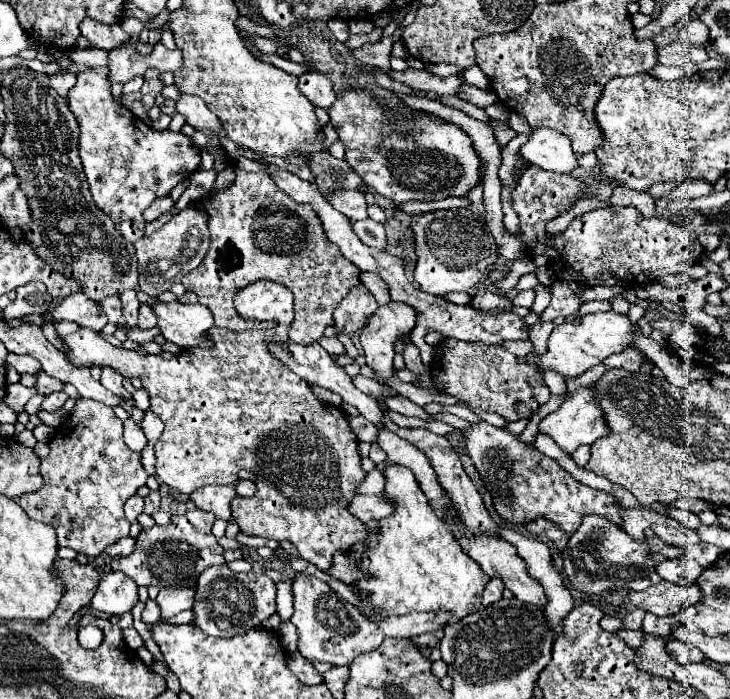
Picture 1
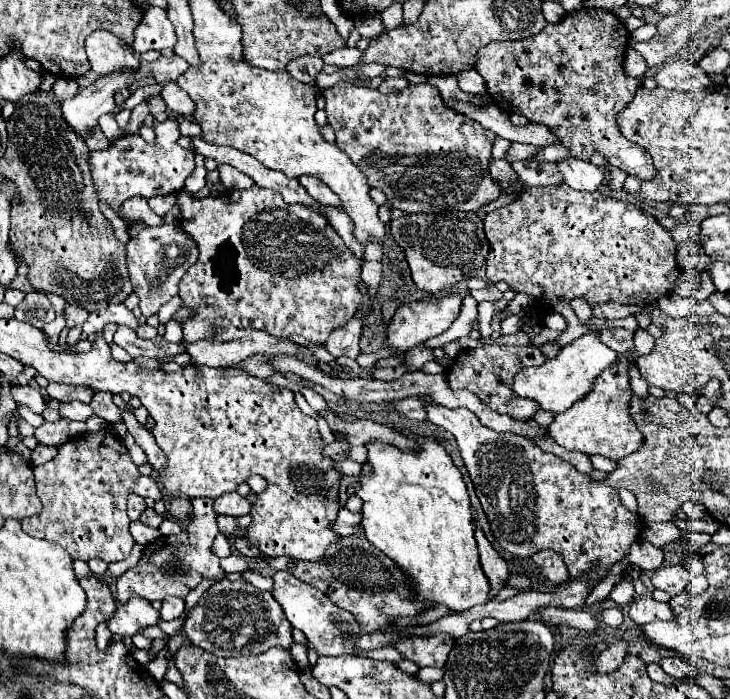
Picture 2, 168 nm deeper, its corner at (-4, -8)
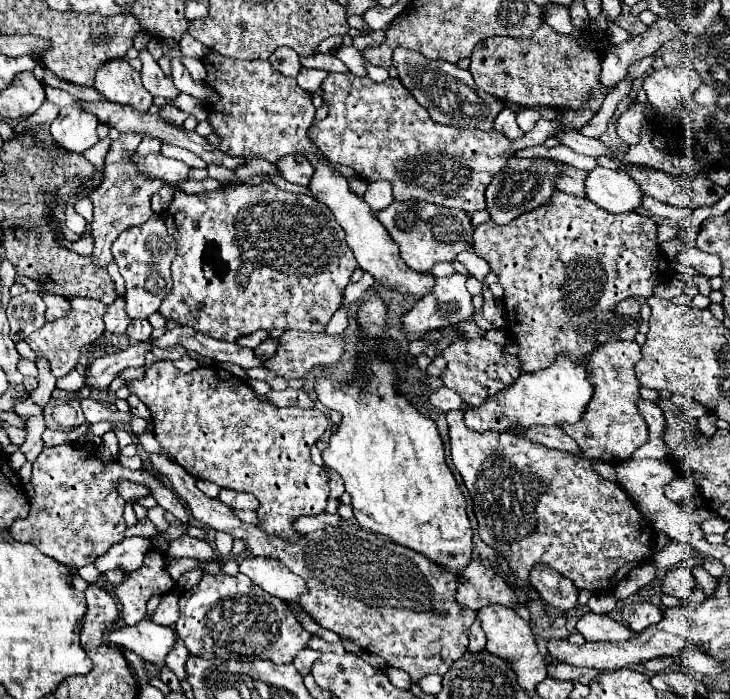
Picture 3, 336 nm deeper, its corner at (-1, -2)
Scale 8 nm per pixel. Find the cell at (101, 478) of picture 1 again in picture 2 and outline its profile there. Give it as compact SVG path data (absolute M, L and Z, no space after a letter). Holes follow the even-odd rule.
M105 424L97 434L83 434L61 444L59 454L53 460L33 468L33 476L43 512L21 520L23 530L33 538L59 544L73 560L83 562L99 558L109 564L129 558L135 544L129 534L127 518L129 492L151 500L163 500L163 492L155 478L139 474L127 448L119 436L113 434L111 424Z

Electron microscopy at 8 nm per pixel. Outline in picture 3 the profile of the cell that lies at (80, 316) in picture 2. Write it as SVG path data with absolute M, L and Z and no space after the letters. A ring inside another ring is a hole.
M44 296L44 302L48 306L46 310L46 320L58 320L60 316L66 316L70 312L70 300L64 296Z

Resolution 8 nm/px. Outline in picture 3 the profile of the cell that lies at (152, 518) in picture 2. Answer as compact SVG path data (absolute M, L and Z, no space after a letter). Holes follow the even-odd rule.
M134 504L134 512L136 512L136 518L138 518L138 524L128 528L126 530L126 536L142 536L142 538L154 538L158 534L156 526L148 520L146 516L146 508L142 504Z

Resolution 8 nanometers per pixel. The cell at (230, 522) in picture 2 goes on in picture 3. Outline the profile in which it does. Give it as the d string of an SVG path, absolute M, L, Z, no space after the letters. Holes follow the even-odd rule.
M162 452L148 454L148 460L154 472L166 478L178 492L180 500L200 524L242 540L250 556L280 560L294 574L302 576L310 592L300 598L300 604L322 628L382 656L390 666L406 670L412 682L428 674L444 676L452 662L466 652L468 628L476 620L476 612L454 602L458 578L442 570L442 566L388 538L382 540L382 536L354 522L316 530L298 542L286 544L276 536L264 534L258 526L238 520L234 510L220 500L204 496L196 488L194 476Z

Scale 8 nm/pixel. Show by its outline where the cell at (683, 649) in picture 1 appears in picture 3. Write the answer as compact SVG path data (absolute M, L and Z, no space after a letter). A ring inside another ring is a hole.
M654 658L654 660L644 662L646 670L650 670L650 672L666 672L666 670L670 670L672 664L674 664L674 658Z

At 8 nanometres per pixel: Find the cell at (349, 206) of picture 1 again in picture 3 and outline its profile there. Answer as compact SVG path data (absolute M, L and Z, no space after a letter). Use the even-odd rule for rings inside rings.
M284 156L282 160L278 160L276 166L286 180L290 180L294 184L300 184L300 186L310 184L314 168L306 158L302 158L302 156Z

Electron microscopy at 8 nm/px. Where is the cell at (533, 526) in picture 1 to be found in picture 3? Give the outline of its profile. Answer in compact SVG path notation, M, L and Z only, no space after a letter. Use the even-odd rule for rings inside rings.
M538 564L538 568L532 568L530 582L540 592L550 616L566 612L578 604L578 588L574 588L566 576L554 572L548 564Z

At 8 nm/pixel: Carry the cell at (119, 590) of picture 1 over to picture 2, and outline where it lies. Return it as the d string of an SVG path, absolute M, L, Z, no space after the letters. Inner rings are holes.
M131 598L125 606L117 606L117 612L107 626L119 638L133 638L143 628L157 626L159 620L161 620L159 610L155 610L149 602Z

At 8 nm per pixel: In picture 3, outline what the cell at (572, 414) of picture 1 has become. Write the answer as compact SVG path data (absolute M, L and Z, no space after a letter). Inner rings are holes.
M634 340L606 342L598 346L588 358L594 380L594 394L586 406L586 412L582 414L582 420L578 424L560 424L560 430L576 440L586 458L620 464L648 440L648 426L636 408L636 400L640 398L640 382L634 374L634 364L642 358L642 350Z

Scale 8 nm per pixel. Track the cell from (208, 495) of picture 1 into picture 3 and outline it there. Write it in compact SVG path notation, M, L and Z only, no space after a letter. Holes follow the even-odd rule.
M220 490L218 500L224 502L226 506L230 506L232 510L256 510L258 508L258 500L252 494L246 494L246 492Z

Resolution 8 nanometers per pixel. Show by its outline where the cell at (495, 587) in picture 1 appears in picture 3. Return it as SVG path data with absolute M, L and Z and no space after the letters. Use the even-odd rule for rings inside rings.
M478 620L470 626L468 638L470 638L470 646L468 646L468 652L470 652L470 654L476 654L476 652L480 652L480 650L484 648L486 636L484 636L484 632L478 628Z

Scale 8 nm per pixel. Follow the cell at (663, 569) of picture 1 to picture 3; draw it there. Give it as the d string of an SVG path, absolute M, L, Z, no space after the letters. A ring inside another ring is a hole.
M670 568L670 570L666 570L666 574L660 582L660 590L664 594L676 596L680 600L688 600L694 584L696 584L696 580L694 580L690 568Z

